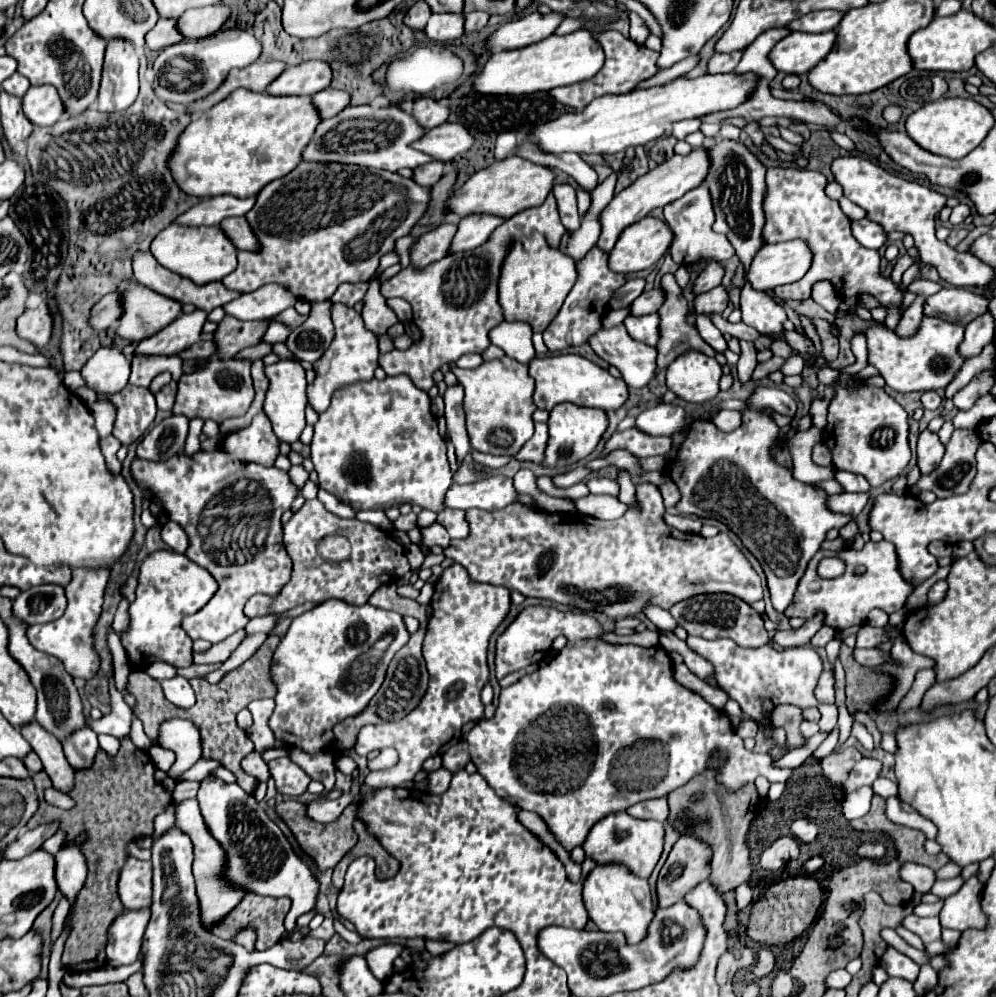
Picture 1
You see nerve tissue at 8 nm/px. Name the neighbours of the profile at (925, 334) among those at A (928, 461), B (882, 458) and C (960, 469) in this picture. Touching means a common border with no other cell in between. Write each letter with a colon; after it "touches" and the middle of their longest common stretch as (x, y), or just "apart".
A: apart
B: touches (875, 367)
C: apart

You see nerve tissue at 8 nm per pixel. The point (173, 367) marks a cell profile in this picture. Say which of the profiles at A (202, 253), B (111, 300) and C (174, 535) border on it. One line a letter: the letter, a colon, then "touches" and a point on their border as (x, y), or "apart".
A: apart
B: apart
C: apart

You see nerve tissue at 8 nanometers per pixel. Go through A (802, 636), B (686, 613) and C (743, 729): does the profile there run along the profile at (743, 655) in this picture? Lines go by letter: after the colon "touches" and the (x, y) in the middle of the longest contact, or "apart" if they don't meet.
A: touches (795, 646)
B: touches (729, 639)
C: touches (751, 719)

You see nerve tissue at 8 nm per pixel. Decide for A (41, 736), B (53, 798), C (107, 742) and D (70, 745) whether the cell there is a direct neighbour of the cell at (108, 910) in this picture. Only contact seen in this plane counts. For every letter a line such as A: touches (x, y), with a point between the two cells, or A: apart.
A: touches (49, 777)
B: touches (56, 805)
C: touches (110, 755)
D: touches (90, 765)

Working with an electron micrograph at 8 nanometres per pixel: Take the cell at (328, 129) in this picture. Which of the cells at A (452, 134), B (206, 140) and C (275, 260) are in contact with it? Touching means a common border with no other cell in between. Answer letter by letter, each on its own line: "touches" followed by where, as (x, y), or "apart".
A: touches (419, 150)
B: touches (310, 139)
C: touches (352, 164)

